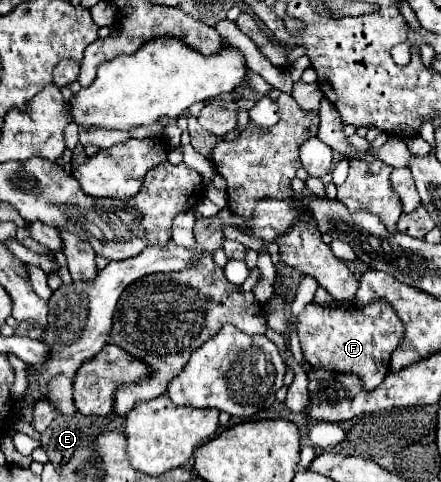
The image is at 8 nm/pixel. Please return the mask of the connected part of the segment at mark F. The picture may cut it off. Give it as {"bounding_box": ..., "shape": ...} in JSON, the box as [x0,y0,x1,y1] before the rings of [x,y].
{"bounding_box":[297,300,405,392],"shape":[[[375,300],[363,308],[323,308],[311,302],[297,316],[297,334],[305,360],[313,368],[357,374],[361,378],[363,390],[369,392],[375,390],[387,376],[391,354],[403,342],[405,328],[395,308],[391,308],[391,304],[385,304],[383,300]]]}

